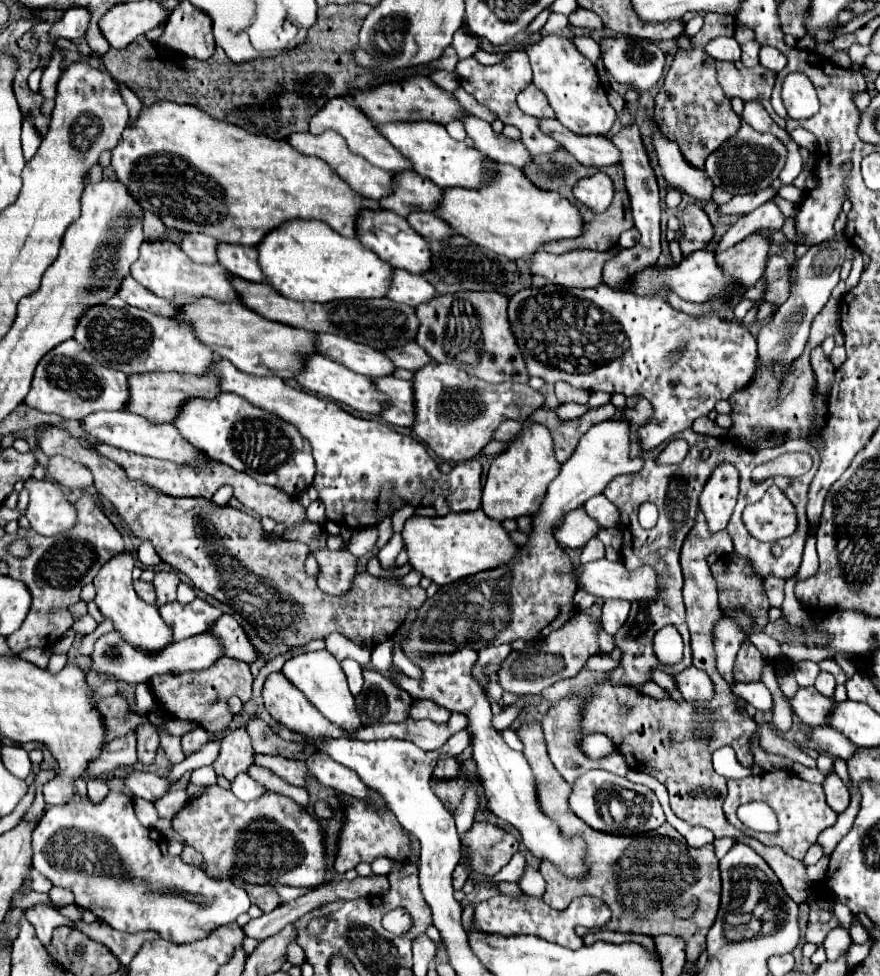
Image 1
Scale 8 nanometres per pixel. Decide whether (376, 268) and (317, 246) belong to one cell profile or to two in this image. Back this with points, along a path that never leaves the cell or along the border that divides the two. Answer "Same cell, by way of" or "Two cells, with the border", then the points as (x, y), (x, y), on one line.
Same cell, by way of (341, 247)

